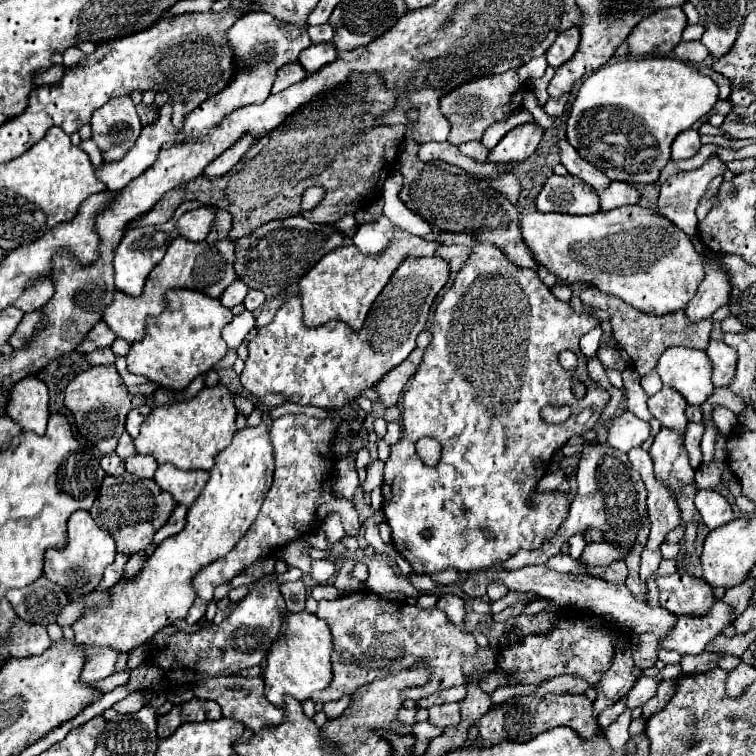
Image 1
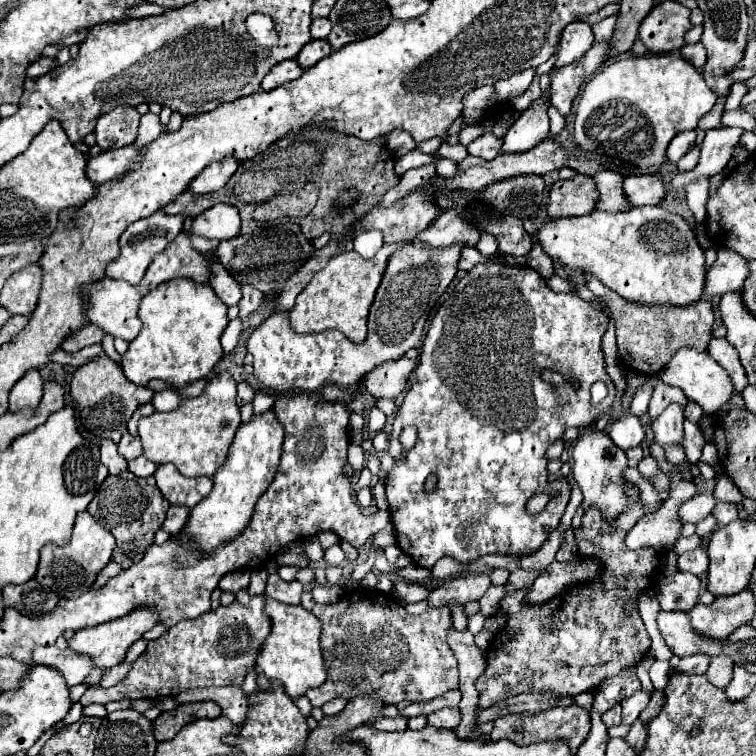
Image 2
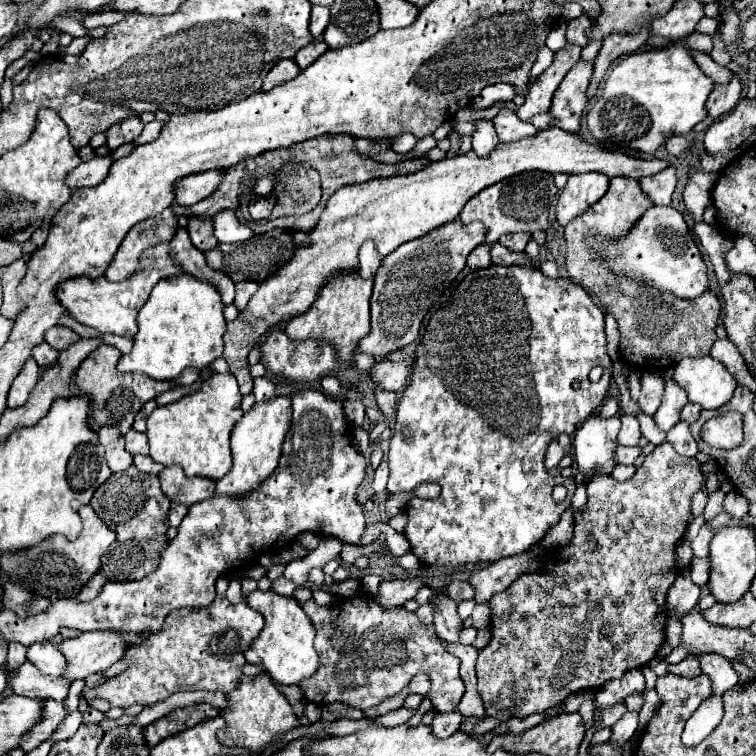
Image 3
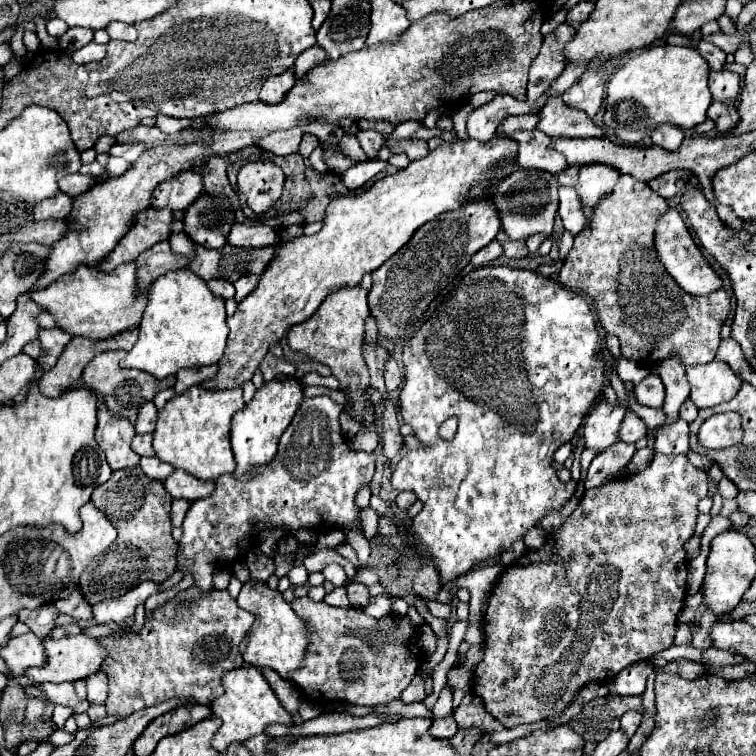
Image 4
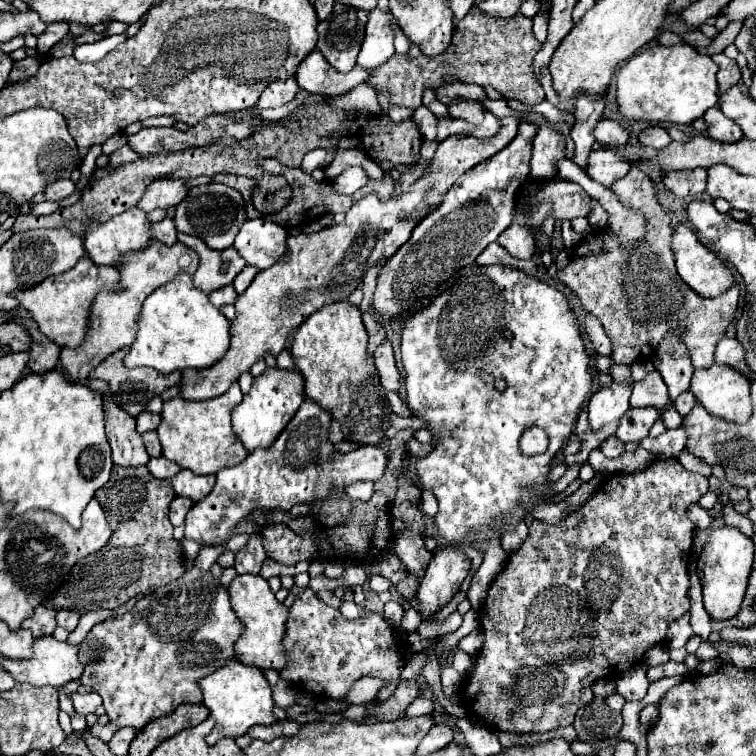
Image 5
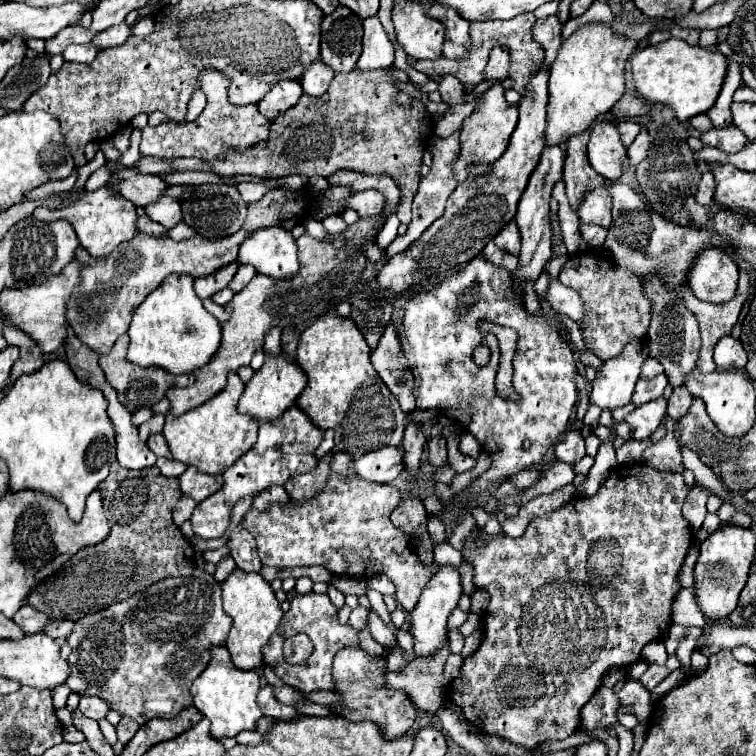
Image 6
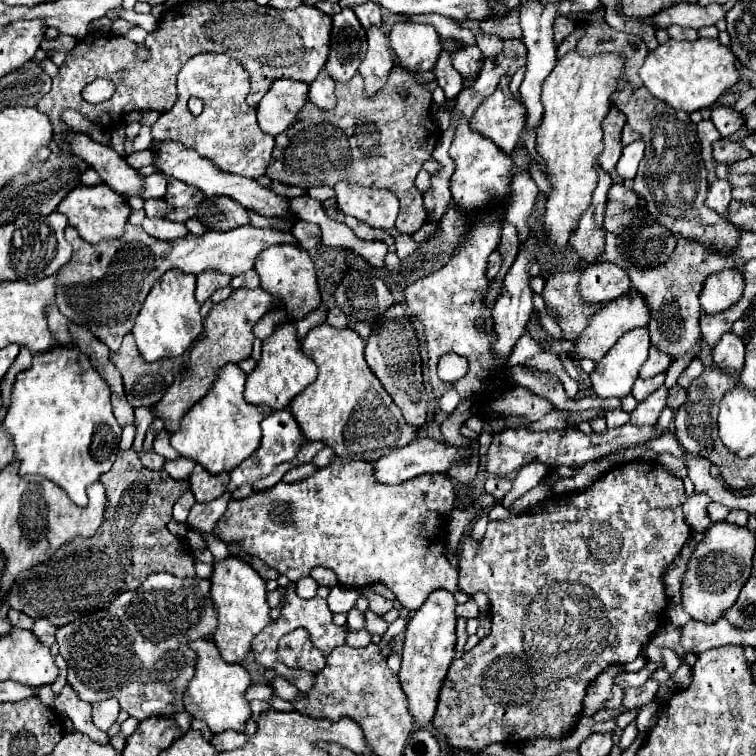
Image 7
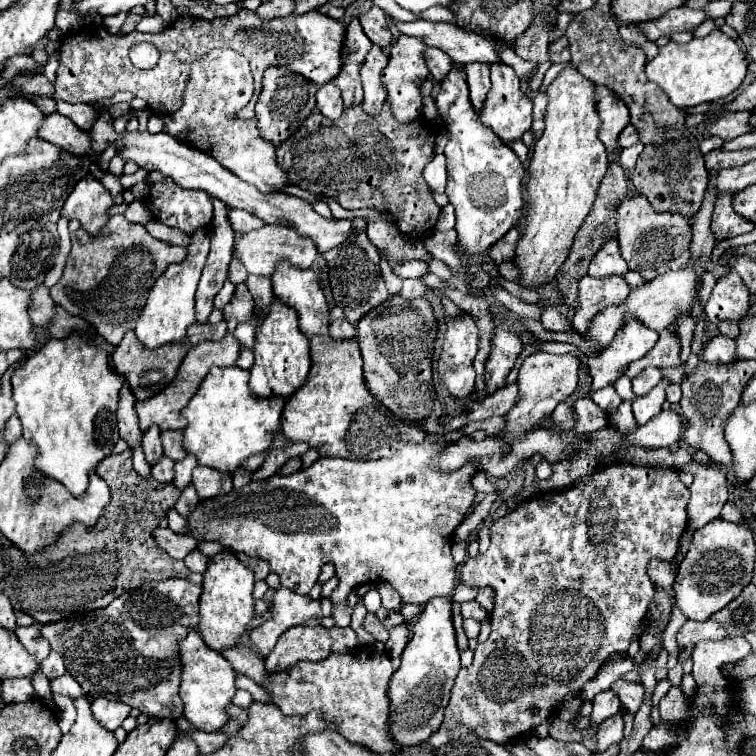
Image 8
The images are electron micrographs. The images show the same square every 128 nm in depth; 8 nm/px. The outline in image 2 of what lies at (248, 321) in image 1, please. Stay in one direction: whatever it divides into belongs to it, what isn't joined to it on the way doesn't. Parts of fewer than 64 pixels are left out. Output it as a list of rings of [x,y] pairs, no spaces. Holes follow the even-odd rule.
[[[242,318],[230,320],[230,324],[226,326],[226,330],[222,334],[222,348],[224,348],[224,352],[232,352],[238,346],[240,334],[242,334]]]

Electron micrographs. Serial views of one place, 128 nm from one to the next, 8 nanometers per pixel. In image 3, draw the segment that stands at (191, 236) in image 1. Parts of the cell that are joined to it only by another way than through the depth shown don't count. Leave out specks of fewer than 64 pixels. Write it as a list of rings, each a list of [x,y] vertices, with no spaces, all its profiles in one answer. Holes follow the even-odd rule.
[[[220,210],[218,214],[214,214],[212,226],[218,242],[244,242],[254,236],[254,232],[246,228],[232,210]]]

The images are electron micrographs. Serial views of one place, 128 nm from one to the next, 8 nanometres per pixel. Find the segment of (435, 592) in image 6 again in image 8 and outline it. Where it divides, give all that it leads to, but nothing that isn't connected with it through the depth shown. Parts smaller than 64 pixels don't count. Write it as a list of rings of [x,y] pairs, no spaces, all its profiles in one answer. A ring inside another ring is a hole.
[[[432,598],[424,604],[418,620],[412,624],[412,636],[402,652],[402,664],[392,676],[392,736],[404,746],[416,746],[430,738],[442,722],[444,708],[450,700],[450,688],[460,670],[456,632],[452,624],[452,602],[448,598]]]

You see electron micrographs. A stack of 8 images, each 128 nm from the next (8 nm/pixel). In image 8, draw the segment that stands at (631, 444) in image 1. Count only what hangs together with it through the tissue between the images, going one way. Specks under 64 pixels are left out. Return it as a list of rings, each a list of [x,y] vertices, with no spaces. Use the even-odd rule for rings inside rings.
[[[684,316],[678,322],[678,336],[681,342],[680,359],[686,362],[691,354],[691,340],[693,338],[696,320],[691,316]],[[662,378],[654,388],[652,392],[648,392],[646,396],[640,396],[632,402],[632,410],[634,410],[634,418],[638,424],[646,424],[650,418],[654,418],[656,414],[662,412],[662,404],[666,400],[664,396],[664,390],[668,388],[670,380]]]

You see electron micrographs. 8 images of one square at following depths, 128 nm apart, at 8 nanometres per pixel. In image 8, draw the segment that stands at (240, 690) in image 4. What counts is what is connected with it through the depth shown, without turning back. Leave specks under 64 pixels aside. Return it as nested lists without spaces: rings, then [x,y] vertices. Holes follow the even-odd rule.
[[[190,632],[184,640],[180,640],[180,652],[184,656],[184,678],[180,686],[184,718],[202,732],[218,732],[230,720],[226,708],[232,704],[236,694],[236,672],[222,654],[204,644],[198,632]]]

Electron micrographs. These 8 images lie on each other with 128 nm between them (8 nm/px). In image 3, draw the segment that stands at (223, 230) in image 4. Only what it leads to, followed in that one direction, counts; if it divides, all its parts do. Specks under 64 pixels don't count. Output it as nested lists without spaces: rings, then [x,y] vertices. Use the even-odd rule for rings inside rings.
[[[190,218],[188,220],[188,234],[190,234],[190,240],[192,244],[206,252],[206,250],[212,250],[216,248],[218,240],[212,236],[212,224],[210,220],[202,220],[202,218]]]

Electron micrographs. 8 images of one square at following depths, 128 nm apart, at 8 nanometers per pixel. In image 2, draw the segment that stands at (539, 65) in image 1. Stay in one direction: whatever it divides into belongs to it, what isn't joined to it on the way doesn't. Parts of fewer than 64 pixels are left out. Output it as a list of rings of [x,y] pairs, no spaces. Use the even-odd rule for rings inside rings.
[[[528,68],[528,70],[524,70],[524,72],[512,74],[512,76],[506,78],[506,80],[496,82],[496,94],[500,96],[500,100],[510,102],[514,96],[522,94],[524,90],[528,90],[528,86],[530,86],[532,80],[534,80],[534,74],[536,74],[536,70],[534,70],[534,68]]]

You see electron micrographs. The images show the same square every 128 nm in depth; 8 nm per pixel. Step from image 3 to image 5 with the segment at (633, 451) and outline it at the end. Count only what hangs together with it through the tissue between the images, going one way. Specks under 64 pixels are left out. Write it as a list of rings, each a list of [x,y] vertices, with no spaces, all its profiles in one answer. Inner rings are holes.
[[[610,436],[606,442],[604,442],[604,446],[602,446],[602,454],[606,456],[606,458],[618,458],[620,454],[624,454],[626,450],[624,450],[624,444],[620,442],[620,440],[616,440],[614,436]]]

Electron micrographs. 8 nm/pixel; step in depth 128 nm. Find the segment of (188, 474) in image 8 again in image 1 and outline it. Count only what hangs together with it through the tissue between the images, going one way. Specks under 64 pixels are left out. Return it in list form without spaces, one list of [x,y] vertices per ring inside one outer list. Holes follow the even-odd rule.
[[[136,454],[126,460],[126,470],[138,478],[154,478],[156,468],[158,468],[158,462],[152,456]]]

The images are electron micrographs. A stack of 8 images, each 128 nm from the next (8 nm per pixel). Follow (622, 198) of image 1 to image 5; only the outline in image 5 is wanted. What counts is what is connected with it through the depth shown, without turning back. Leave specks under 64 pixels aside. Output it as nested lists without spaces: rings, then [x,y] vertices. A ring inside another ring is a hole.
[[[694,168],[694,170],[668,172],[662,176],[662,184],[666,186],[666,190],[676,194],[678,198],[698,196],[706,190],[706,170]]]

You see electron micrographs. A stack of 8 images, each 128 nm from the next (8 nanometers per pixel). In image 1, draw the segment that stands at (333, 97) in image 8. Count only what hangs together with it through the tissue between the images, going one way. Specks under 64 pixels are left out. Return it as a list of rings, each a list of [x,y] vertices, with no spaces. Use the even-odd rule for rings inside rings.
[[[324,42],[324,44],[312,44],[312,46],[306,48],[304,52],[300,52],[298,62],[302,64],[302,68],[304,68],[308,74],[314,74],[314,72],[318,72],[320,68],[332,64],[336,58],[338,58],[336,46],[334,46],[332,42]]]

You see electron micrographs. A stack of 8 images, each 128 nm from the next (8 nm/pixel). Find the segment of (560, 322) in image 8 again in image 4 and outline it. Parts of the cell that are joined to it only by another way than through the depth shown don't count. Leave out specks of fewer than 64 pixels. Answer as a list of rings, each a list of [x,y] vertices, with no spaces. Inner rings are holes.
[[[620,176],[614,192],[592,210],[584,228],[574,236],[574,246],[560,270],[560,282],[568,288],[580,290],[580,294],[592,300],[598,322],[608,334],[616,334],[620,338],[624,358],[646,364],[654,356],[654,364],[658,364],[668,356],[678,356],[684,366],[708,364],[714,360],[720,342],[720,326],[730,312],[730,298],[724,290],[716,290],[708,296],[688,296],[662,270],[652,248],[652,230],[656,226],[656,216],[666,208],[666,200],[652,192],[646,182],[632,180],[632,176]]]

